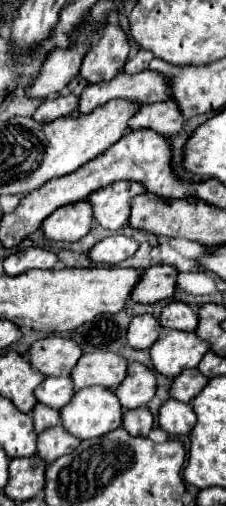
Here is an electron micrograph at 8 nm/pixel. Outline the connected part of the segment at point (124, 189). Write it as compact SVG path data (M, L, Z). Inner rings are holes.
M113 182L107 188L99 188L99 192L89 196L95 224L105 230L119 230L129 220L131 198L145 192L147 190L135 182Z

